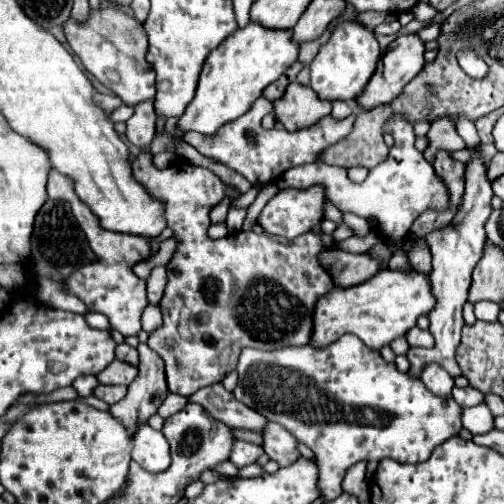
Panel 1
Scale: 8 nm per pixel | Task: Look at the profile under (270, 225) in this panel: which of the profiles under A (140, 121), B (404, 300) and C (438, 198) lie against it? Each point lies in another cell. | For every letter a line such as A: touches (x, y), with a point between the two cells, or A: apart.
A: apart
B: apart
C: touches (308, 187)

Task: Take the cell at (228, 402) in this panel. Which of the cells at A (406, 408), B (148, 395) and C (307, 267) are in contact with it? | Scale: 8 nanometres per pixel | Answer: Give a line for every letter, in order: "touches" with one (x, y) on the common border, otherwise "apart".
A: touches (249, 406)
B: apart
C: touches (204, 387)

